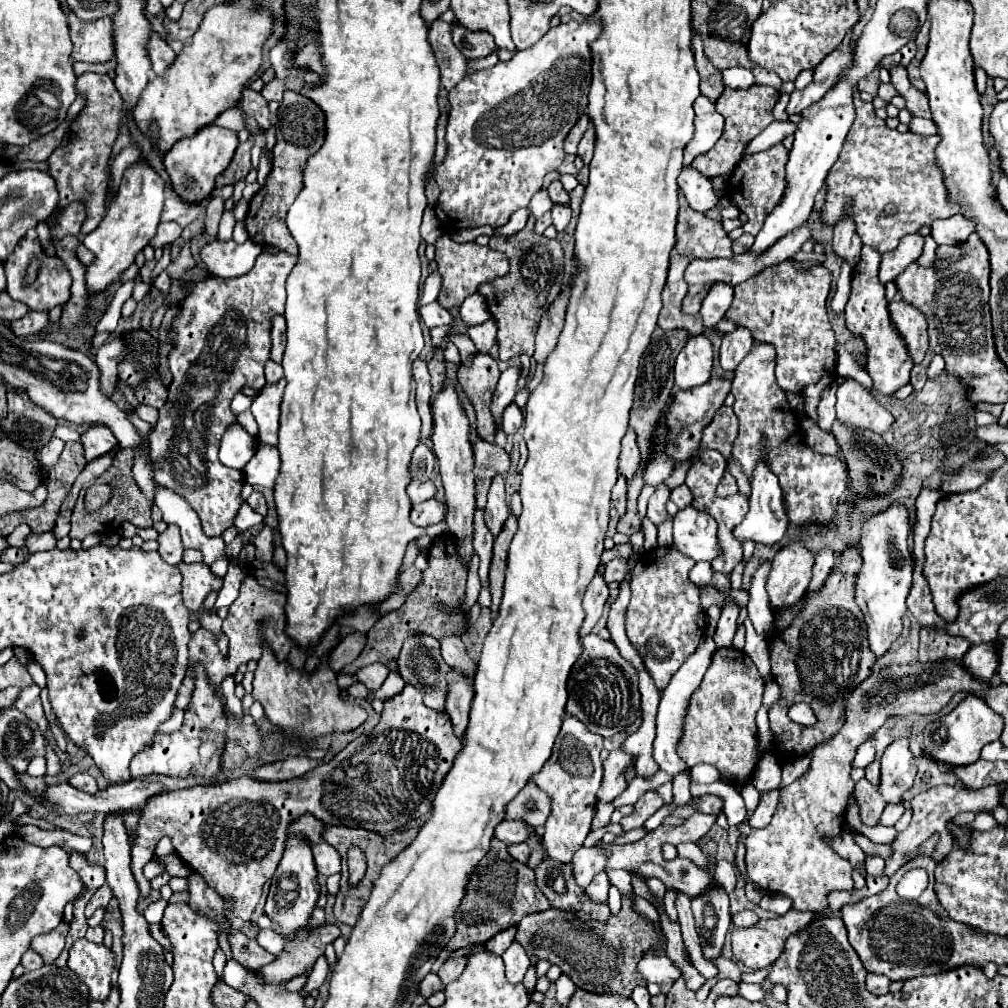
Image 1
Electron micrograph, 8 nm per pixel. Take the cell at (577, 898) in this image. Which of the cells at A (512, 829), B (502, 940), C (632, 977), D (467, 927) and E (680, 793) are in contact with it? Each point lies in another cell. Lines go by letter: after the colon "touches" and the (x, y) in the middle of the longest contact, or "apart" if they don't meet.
A: apart
B: apart
C: touches (584, 911)
D: touches (539, 888)
E: apart

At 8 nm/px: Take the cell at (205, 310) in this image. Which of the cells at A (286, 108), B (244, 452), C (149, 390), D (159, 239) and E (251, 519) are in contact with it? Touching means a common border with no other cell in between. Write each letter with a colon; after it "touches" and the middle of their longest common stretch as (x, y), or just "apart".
A: touches (289, 252)
B: touches (219, 449)
C: touches (167, 398)
D: apart
E: touches (237, 513)

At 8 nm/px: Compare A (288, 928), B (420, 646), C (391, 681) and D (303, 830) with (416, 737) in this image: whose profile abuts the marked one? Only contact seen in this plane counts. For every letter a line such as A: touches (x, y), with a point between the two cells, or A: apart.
A: touches (277, 866)
B: touches (422, 697)
C: touches (395, 693)
D: touches (300, 816)

